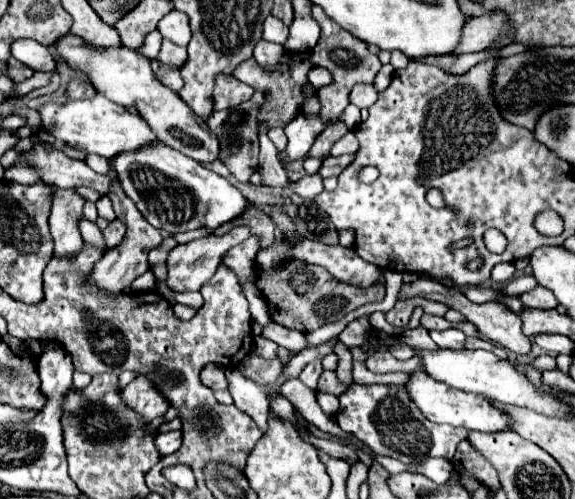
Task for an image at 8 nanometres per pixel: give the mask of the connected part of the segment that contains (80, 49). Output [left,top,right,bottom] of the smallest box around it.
[57,34,219,164]

